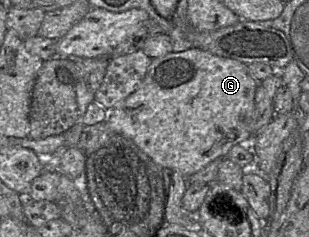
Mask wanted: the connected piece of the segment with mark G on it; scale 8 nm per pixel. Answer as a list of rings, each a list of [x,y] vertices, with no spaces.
[[[198,48],[170,52],[152,59],[138,88],[109,110],[106,121],[114,132],[131,139],[159,166],[177,171],[188,178],[212,161],[228,157],[234,145],[249,145],[253,138],[250,122],[258,84],[259,82],[249,74],[247,65],[237,60],[219,57]]]

